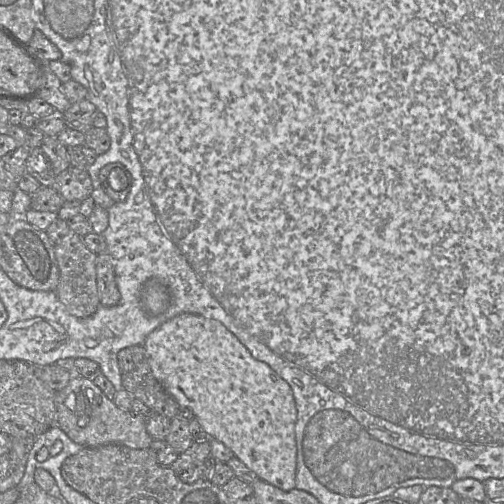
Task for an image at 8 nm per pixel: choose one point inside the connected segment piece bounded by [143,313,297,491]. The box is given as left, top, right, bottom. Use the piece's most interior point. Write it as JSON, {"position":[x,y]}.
{"position":[238,400]}

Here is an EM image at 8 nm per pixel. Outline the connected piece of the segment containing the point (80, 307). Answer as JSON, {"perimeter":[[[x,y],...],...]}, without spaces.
{"perimeter":[[[72,230],[54,245],[55,258],[59,267],[59,282],[55,289],[58,299],[67,311],[78,318],[87,318],[101,305],[96,282],[96,257],[84,244],[83,237]]]}

